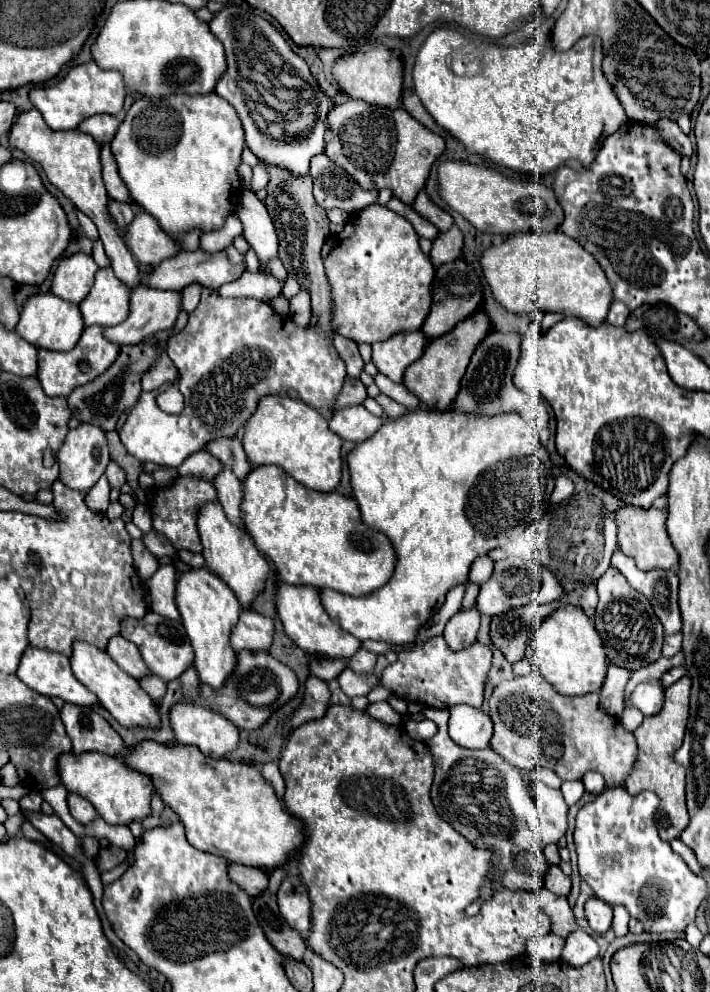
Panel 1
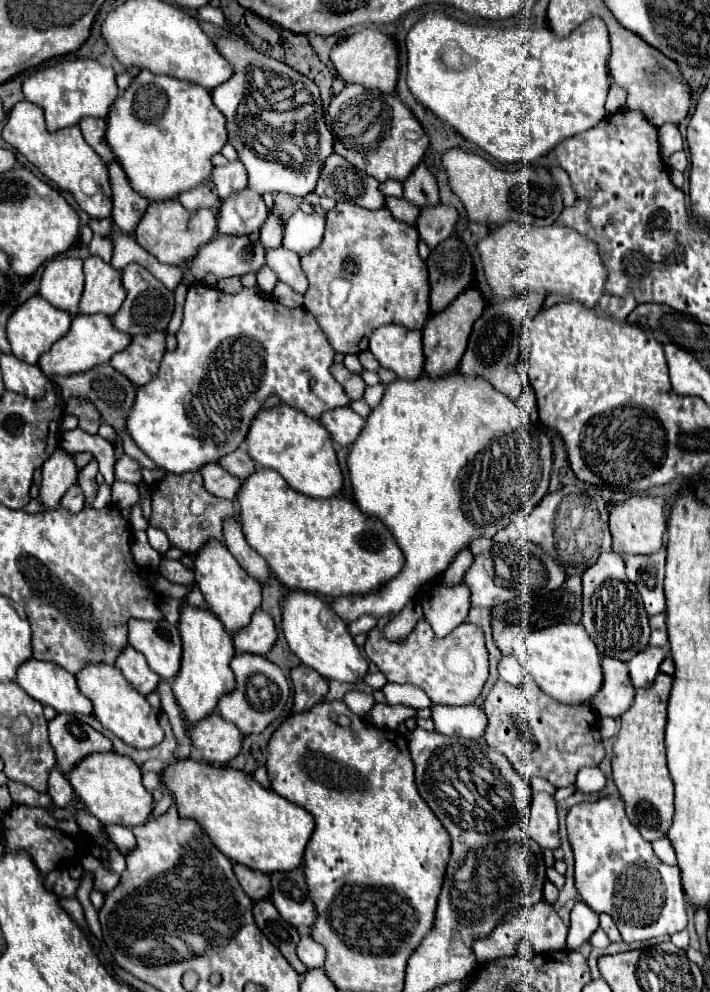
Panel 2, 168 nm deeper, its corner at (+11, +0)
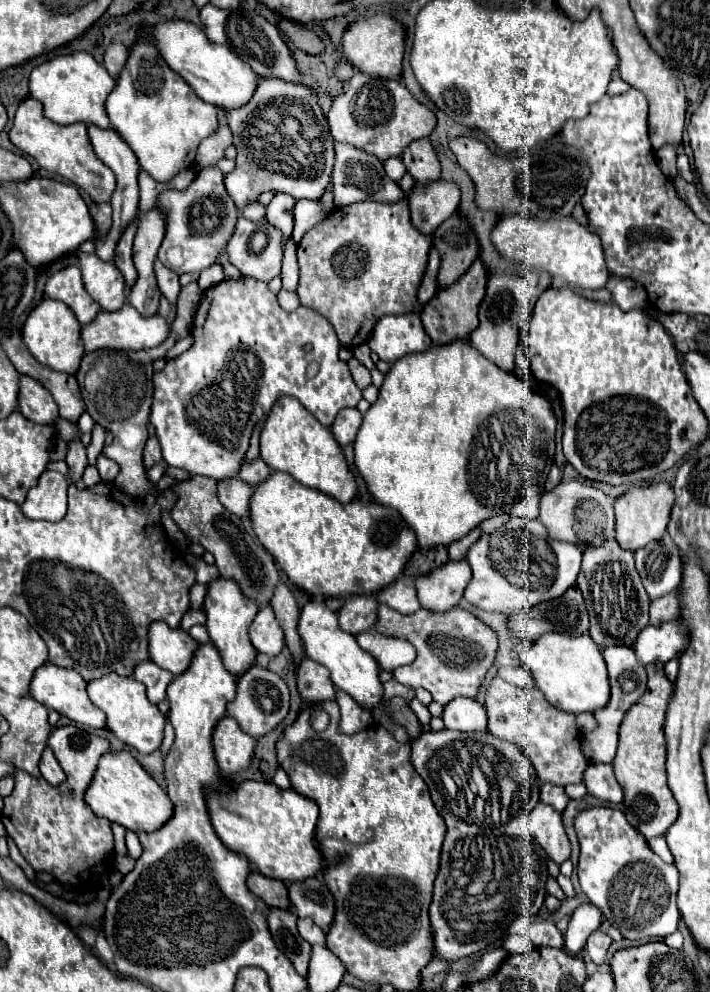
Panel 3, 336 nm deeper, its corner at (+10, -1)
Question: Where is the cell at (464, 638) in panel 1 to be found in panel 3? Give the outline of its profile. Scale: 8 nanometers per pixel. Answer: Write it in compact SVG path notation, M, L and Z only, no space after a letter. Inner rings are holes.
M448 560L442 568L436 568L428 576L418 578L416 590L422 608L430 612L448 612L448 608L456 608L464 596L470 576L472 572L466 560Z

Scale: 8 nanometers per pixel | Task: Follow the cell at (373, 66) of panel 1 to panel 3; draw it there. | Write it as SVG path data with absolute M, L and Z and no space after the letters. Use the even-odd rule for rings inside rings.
M374 16L368 20L360 20L352 24L342 36L342 52L346 62L350 62L360 72L378 78L400 78L402 72L402 56L404 56L404 28L402 24L394 22L390 16Z

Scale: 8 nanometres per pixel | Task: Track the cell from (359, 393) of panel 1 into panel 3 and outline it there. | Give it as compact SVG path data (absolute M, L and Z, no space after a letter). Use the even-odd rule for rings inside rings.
M350 358L348 360L348 368L350 368L350 374L352 374L356 386L360 390L364 390L370 384L370 372L368 372L368 368L364 368L356 358Z

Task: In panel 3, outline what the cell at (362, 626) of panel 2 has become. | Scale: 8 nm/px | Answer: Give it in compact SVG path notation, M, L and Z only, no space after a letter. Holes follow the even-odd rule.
M394 582L392 586L380 590L376 598L380 604L388 604L392 610L400 614L414 614L420 608L416 588L406 582Z

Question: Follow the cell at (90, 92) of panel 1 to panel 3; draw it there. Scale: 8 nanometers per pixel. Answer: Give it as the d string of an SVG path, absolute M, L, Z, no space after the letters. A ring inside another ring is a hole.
M74 52L70 56L56 56L30 74L30 96L40 100L44 106L44 116L54 124L96 124L100 128L110 128L110 118L106 116L104 102L114 90L116 80L106 72L104 64L98 64L88 52Z

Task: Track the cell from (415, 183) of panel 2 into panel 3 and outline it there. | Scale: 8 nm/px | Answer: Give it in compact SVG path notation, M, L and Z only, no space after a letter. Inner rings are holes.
M428 140L412 142L402 154L402 162L416 184L432 184L440 178L440 162Z

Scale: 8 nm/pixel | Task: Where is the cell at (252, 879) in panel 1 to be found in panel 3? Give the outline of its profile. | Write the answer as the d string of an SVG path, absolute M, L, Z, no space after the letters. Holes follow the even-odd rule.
M250 872L248 880L248 890L258 896L260 900L264 900L264 904L268 904L270 908L290 908L288 902L288 892L286 892L286 884L282 880L276 878L266 878L260 872Z

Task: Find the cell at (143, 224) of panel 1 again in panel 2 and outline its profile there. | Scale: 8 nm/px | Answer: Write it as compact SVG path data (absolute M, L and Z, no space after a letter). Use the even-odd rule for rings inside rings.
M167 199L157 201L147 207L147 213L143 215L141 223L137 225L135 239L137 243L155 255L161 263L169 265L187 265L189 259L193 259L199 251L199 247L207 245L217 233L217 215L213 209L199 209L199 211L187 211L179 199Z

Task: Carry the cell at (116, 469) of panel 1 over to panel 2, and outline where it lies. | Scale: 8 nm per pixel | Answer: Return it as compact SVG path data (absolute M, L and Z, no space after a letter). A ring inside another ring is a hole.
M123 455L117 463L115 463L115 479L119 481L127 481L127 483L141 483L141 465L129 457Z

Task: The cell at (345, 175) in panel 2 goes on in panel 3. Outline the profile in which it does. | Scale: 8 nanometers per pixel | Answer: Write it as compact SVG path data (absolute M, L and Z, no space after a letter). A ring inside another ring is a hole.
M336 142L336 164L332 172L332 190L334 190L336 206L350 206L350 204L364 202L364 200L392 204L404 198L404 192L400 190L400 186L386 176L382 162L378 162L370 154L358 152L356 148L348 144L340 144L340 142Z

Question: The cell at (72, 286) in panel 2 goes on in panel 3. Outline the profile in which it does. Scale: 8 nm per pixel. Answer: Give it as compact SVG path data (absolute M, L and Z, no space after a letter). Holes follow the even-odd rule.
M66 266L66 268L58 270L56 274L52 274L46 282L44 294L48 298L60 300L68 308L72 308L72 312L76 314L80 324L88 324L100 312L100 306L84 290L82 274L80 274L78 266Z

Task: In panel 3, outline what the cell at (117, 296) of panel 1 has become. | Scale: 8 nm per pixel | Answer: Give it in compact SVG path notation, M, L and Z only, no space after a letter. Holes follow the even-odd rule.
M80 254L80 270L86 292L106 310L118 310L126 302L124 276L112 262L100 260L96 254Z

